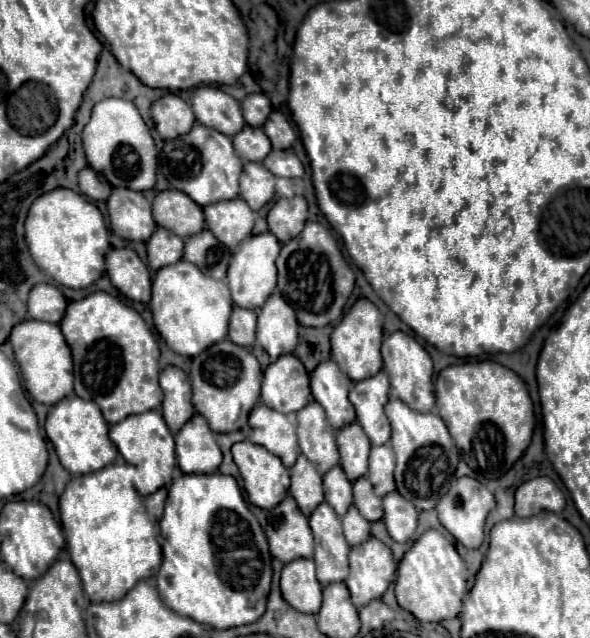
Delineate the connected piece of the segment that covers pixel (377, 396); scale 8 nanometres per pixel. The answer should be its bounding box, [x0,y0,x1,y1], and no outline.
[349,372,391,444]

